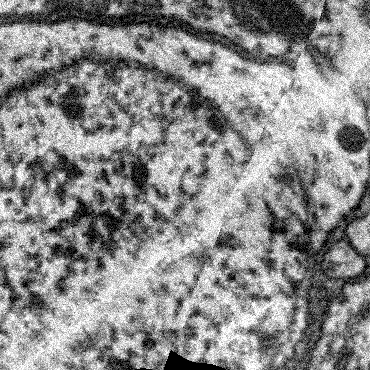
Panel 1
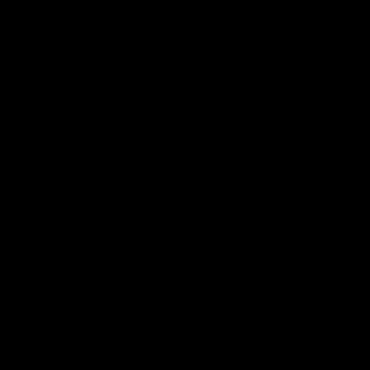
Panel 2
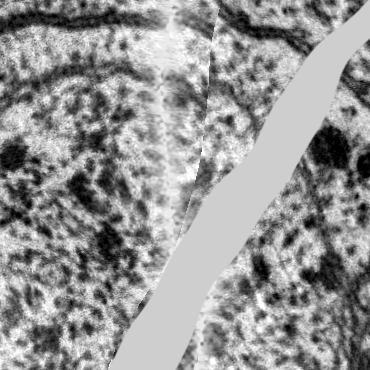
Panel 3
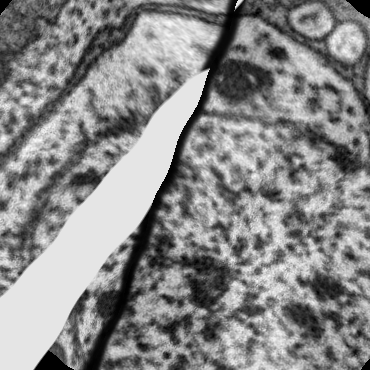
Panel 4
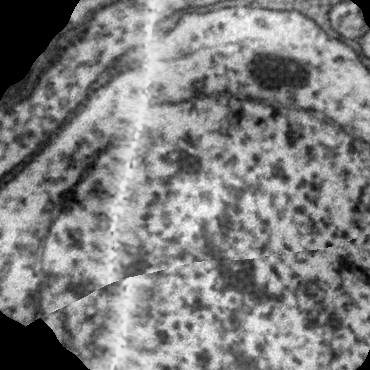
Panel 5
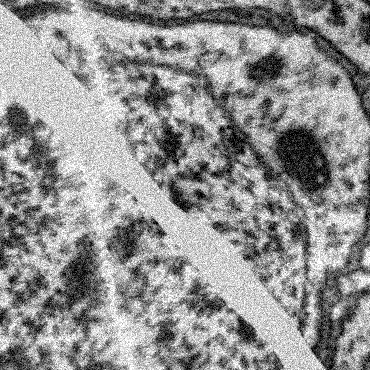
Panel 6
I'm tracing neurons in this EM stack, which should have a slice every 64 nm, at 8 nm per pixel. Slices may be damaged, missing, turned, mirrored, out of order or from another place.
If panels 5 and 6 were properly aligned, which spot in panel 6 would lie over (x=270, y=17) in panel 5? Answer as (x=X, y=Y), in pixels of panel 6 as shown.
(x=351, y=111)

